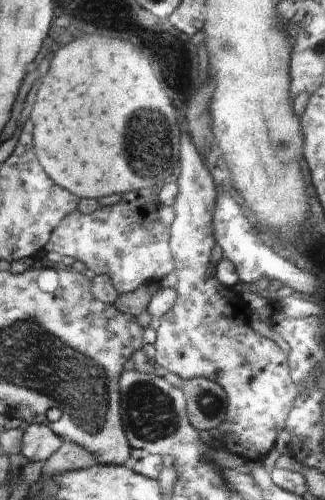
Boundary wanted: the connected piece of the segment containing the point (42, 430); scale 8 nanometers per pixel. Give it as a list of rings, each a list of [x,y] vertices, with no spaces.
[[[29,424],[23,432],[21,455],[27,461],[47,461],[61,442],[61,438],[46,425]]]

